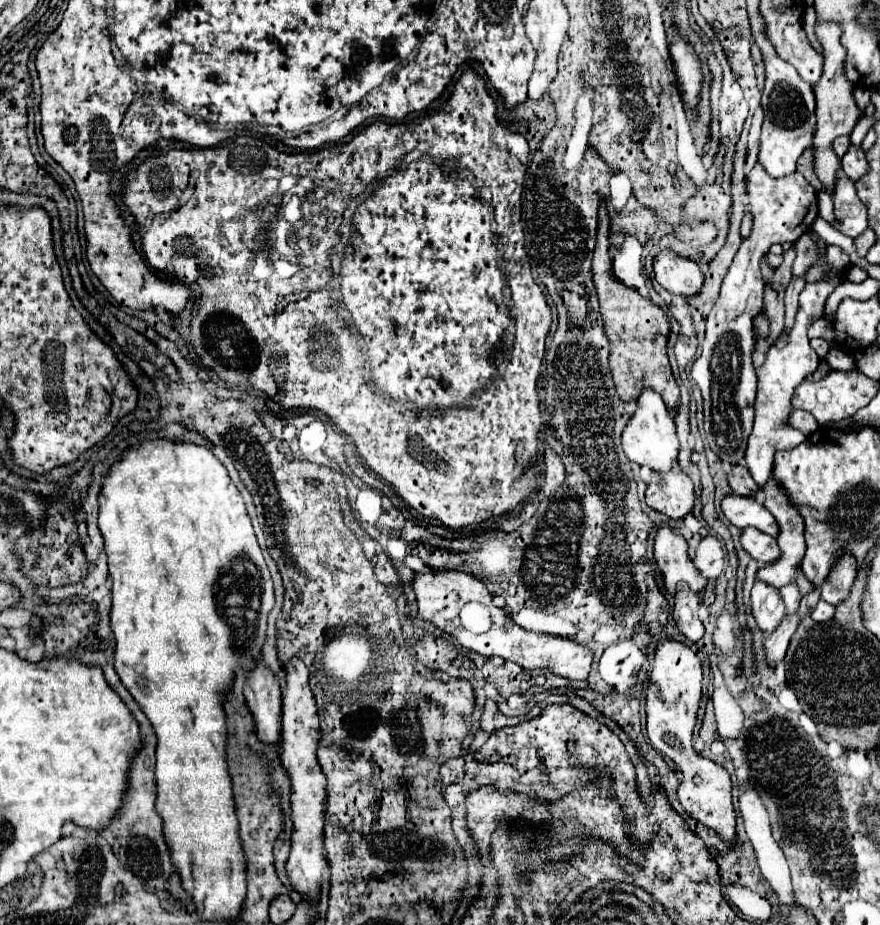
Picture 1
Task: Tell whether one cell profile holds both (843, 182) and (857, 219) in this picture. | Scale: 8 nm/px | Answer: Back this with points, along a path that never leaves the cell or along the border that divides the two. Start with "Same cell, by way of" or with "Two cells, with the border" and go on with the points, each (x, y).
Same cell, by way of (861, 217)

